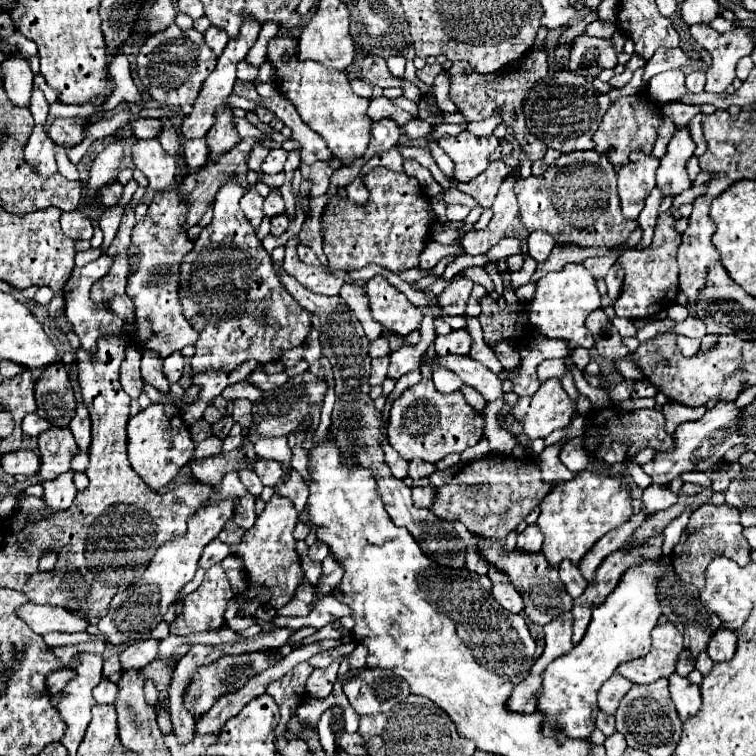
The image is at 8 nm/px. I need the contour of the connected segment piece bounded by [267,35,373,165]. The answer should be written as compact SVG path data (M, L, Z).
M275 35L269 39L267 57L275 65L275 87L277 91L287 97L299 117L305 125L309 125L315 133L319 133L331 153L343 161L343 165L349 165L351 161L363 157L367 143L369 143L369 131L371 131L371 119L367 117L369 99L363 99L351 91L349 79L345 71L331 71L329 67L323 67L315 61L299 61L297 55L291 55L285 63L283 57L289 49L293 49L297 39L293 35Z

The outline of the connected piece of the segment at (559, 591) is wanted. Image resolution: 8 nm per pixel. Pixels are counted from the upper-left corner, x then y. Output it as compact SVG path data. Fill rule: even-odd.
M475 537L479 547L481 547L481 555L491 563L495 565L497 569L505 571L511 579L511 585L521 593L523 597L523 603L525 603L525 609L523 613L537 625L545 625L549 621L553 621L557 615L561 613L567 613L571 611L571 605L573 605L573 599L571 595L565 591L563 583L559 581L559 573L557 573L557 567L549 565L547 559L541 555L541 553L521 553L521 551L513 551L513 553L505 553L501 549L501 541L491 541L491 539L481 539L481 537Z

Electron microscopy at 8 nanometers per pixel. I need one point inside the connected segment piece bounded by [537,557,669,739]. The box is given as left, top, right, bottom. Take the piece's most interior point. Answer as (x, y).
(620, 631)

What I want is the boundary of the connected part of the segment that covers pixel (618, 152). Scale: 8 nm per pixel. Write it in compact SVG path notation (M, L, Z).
M633 95L633 97L621 97L617 99L611 109L607 111L607 115L603 117L599 129L593 135L595 141L595 151L607 155L607 159L621 167L627 163L627 157L631 151L643 151L643 153L651 153L653 143L657 139L657 127L661 121L661 107L659 103L655 103L649 95Z

